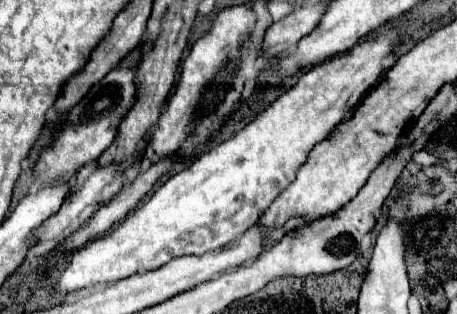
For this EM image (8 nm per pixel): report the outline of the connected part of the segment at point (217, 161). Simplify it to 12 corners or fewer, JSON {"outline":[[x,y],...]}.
{"outline":[[311,67],[71,255],[71,293],[225,247],[383,73]]}

